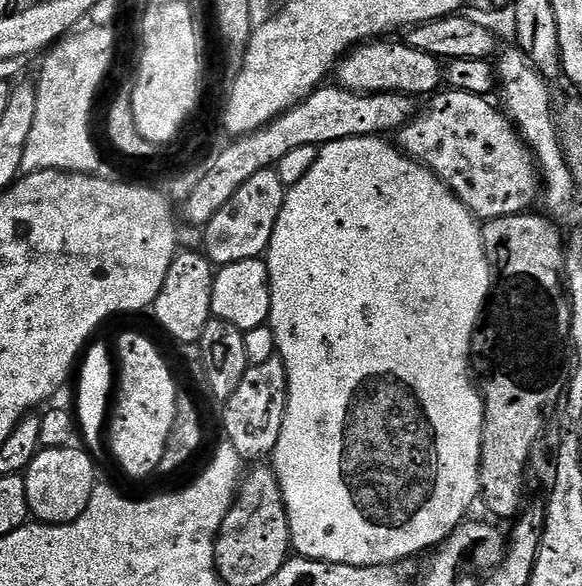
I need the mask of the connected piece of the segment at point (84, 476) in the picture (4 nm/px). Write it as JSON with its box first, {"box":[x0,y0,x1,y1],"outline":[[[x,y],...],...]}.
{"box":[24,446,99,523],"outline":[[[80,446],[72,447],[47,447],[37,452],[37,456],[31,461],[29,468],[24,471],[25,488],[27,489],[27,501],[29,513],[34,520],[42,523],[74,523],[87,509],[91,501],[91,493],[99,476],[93,468],[93,459],[85,451],[80,451]]]}

